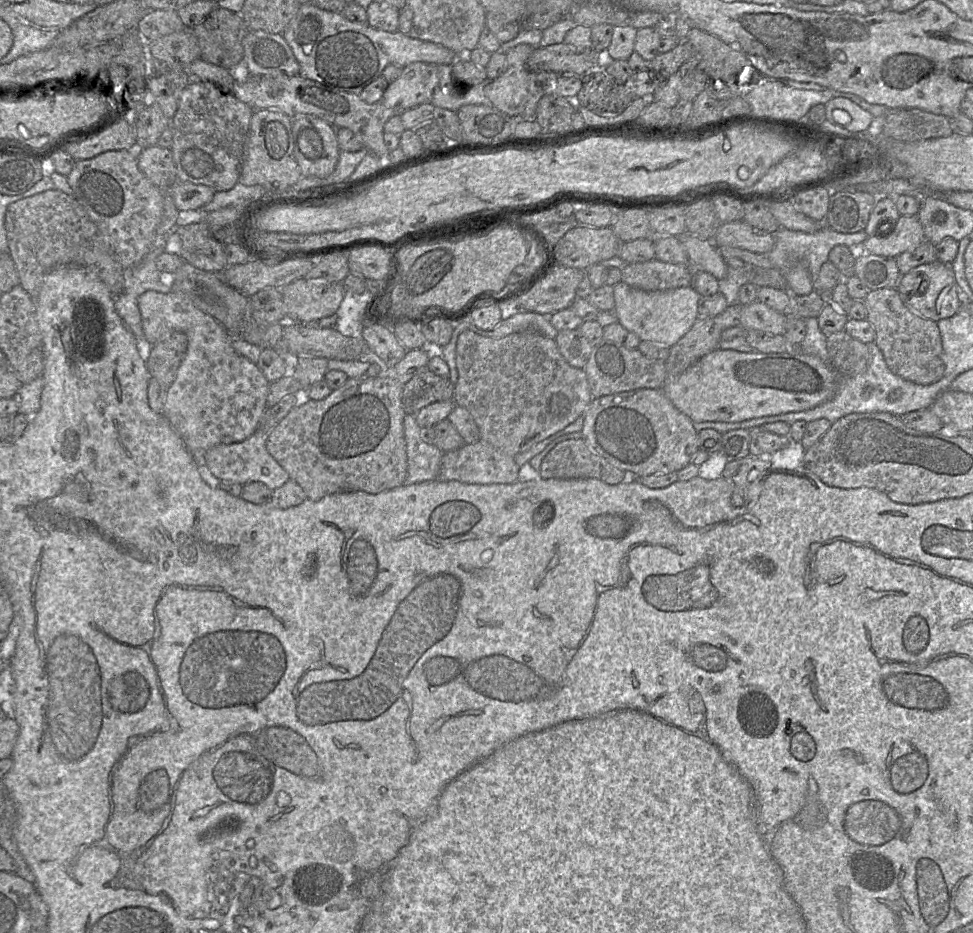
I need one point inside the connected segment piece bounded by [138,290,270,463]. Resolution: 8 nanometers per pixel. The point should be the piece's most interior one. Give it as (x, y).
(218, 396)

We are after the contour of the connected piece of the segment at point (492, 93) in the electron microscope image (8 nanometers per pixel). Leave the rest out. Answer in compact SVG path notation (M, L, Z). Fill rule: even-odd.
M521 44L517 45L506 53L506 70L496 79L491 80L484 87L484 94L497 110L505 113L509 117L522 116L527 120L535 120L535 113L538 102L547 94L553 92L559 75L553 72L530 72L526 69L526 62L533 53L534 48Z

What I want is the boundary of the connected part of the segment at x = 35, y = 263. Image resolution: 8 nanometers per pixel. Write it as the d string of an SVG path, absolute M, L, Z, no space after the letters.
M54 189L38 193L10 204L5 213L8 253L19 274L20 285L37 298L46 275L56 269L74 267L90 271L103 281L116 297L124 291L123 267L112 255L112 247L82 205L71 195Z

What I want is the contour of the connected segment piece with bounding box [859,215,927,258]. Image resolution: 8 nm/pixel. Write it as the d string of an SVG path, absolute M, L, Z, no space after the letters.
M901 215L894 231L888 235L892 230L891 225L887 234L867 237L859 252L895 258L904 252L914 250L922 242L927 241L918 215Z

